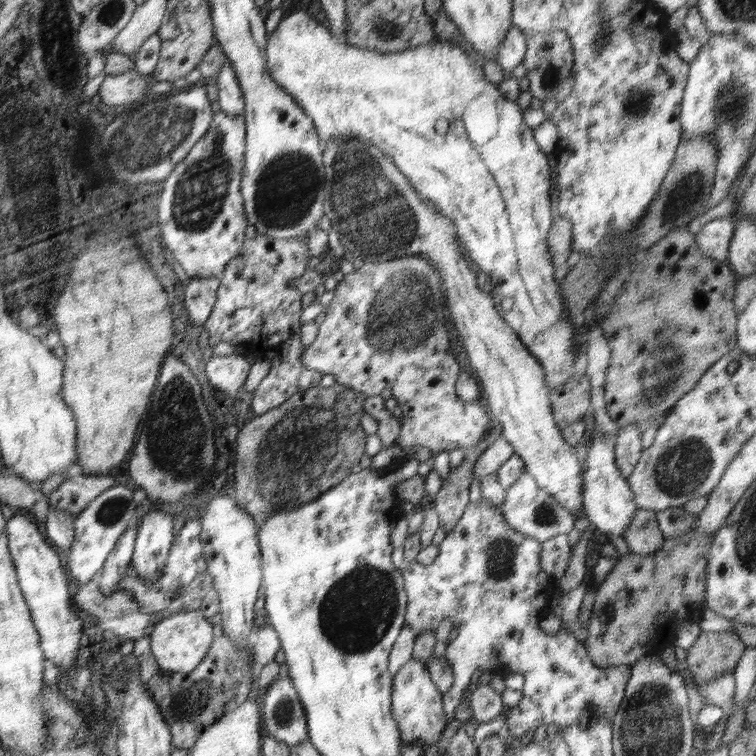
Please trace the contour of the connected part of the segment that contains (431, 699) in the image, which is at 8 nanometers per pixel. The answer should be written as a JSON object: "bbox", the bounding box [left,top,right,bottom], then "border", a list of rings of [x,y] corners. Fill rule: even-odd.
{"bbox":[391,657,448,754],"border":[[[410,657],[410,660],[398,669],[393,678],[393,688],[391,694],[392,717],[396,719],[396,725],[402,735],[402,744],[420,743],[422,745],[422,754],[424,749],[430,750],[432,746],[438,743],[440,733],[448,725],[446,714],[444,714],[443,694],[432,682],[429,670],[424,665],[424,661]]]}

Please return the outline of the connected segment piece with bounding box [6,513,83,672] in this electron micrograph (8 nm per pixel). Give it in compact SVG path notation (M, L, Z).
M14 514L6 523L6 532L8 548L15 564L17 581L38 632L43 656L50 659L62 672L70 670L71 666L76 665L78 658L80 658L79 647L83 621L73 610L75 606L70 600L66 570L60 565L60 559L58 559L56 551L48 545L36 523L29 520L26 514Z

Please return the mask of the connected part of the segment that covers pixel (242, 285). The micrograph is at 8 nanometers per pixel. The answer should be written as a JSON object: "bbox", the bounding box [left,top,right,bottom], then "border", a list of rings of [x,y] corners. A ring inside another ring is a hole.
{"bbox":[202,234,323,418],"border":[[[256,234],[255,238],[245,239],[240,254],[226,264],[214,308],[202,324],[209,334],[208,344],[214,346],[224,341],[243,346],[246,355],[271,362],[270,372],[252,396],[253,418],[281,406],[295,393],[317,386],[323,378],[322,373],[307,370],[299,360],[303,348],[300,343],[302,293],[292,286],[292,280],[304,274],[311,257],[307,237],[272,238]]]}

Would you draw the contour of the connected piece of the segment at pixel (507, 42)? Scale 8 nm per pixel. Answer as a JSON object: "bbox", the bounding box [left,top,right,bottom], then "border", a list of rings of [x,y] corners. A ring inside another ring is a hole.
{"bbox":[495,25,527,73],"border":[[[514,25],[506,31],[504,39],[496,49],[495,61],[505,73],[520,65],[527,49],[527,38],[523,30]]]}

